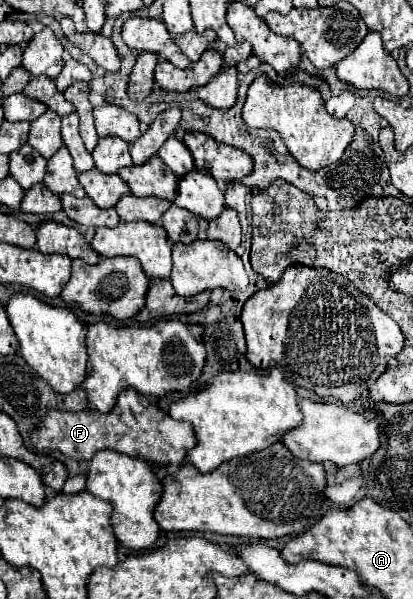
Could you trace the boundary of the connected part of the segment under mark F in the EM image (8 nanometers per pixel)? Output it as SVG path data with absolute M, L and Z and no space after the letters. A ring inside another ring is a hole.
M125 389L111 413L99 413L93 409L81 413L51 411L33 431L31 441L37 451L59 451L73 461L91 461L97 451L111 449L133 459L147 459L159 465L181 465L187 451L197 445L191 423L175 421L147 397L137 395L135 389Z

